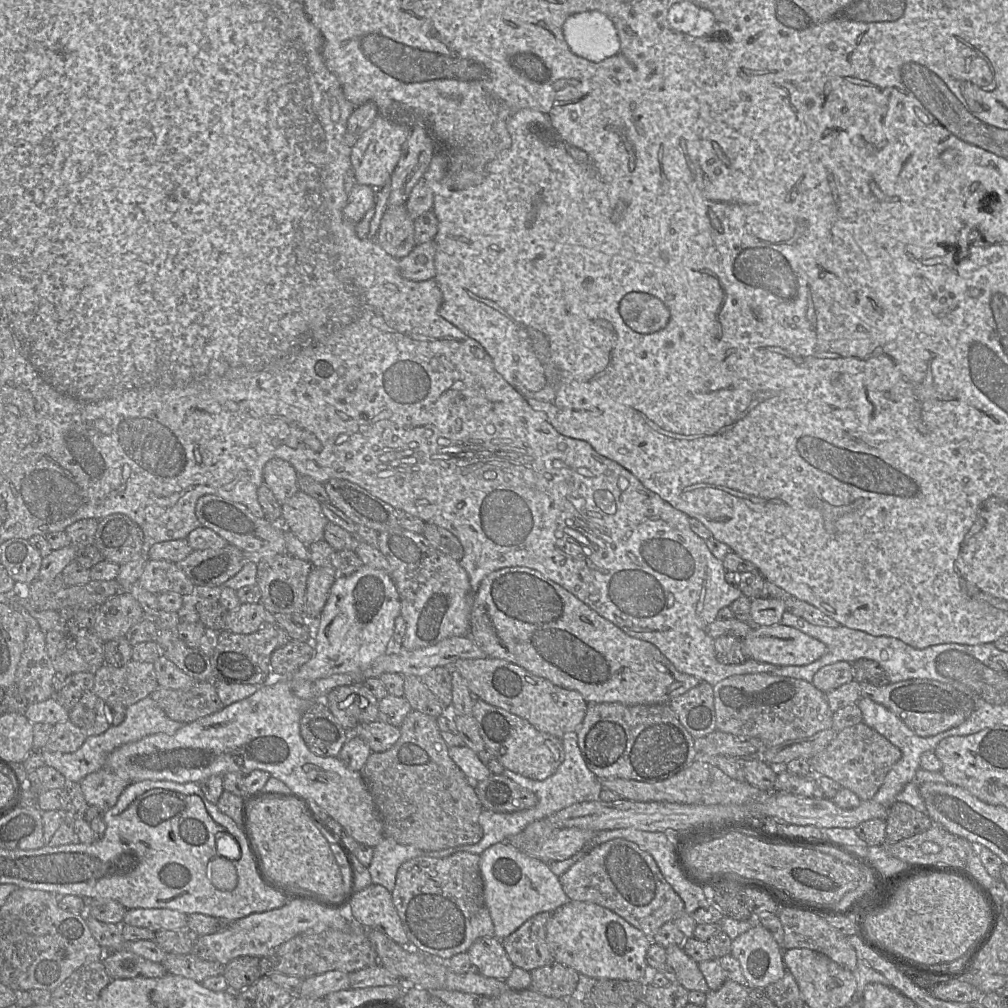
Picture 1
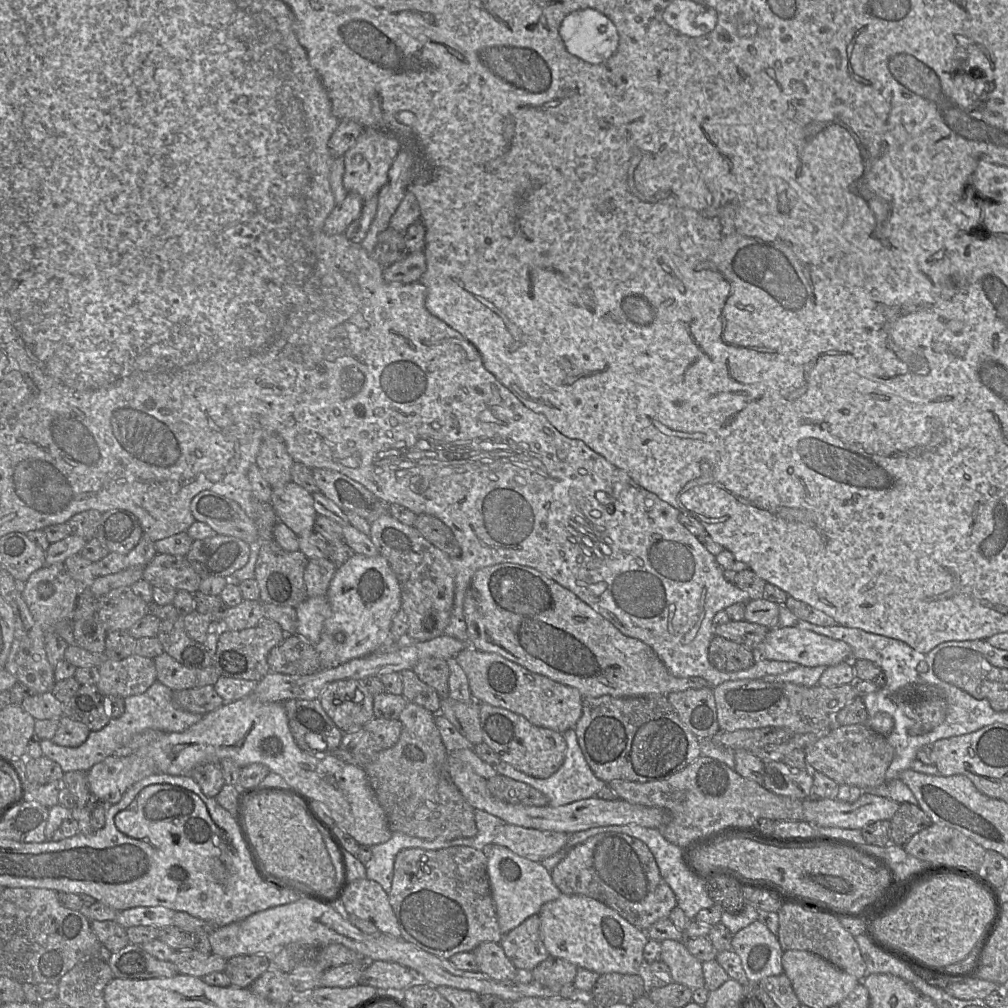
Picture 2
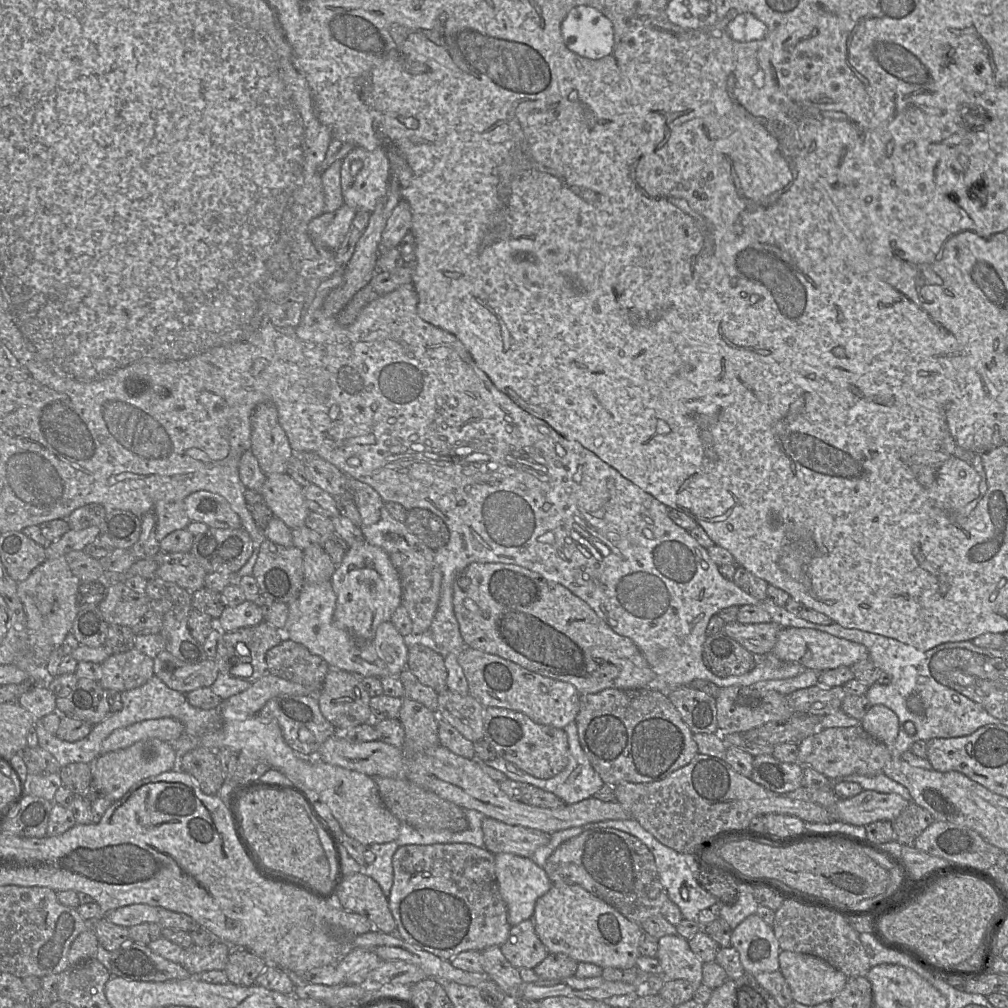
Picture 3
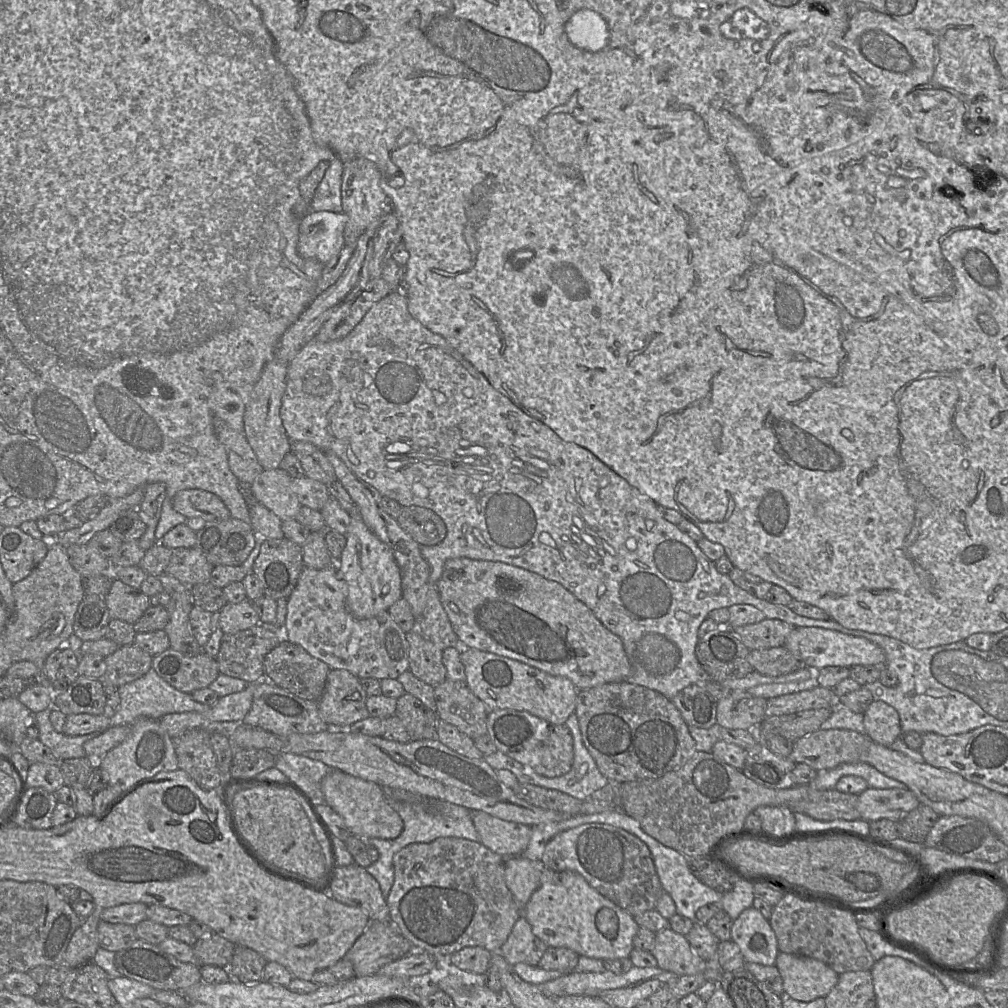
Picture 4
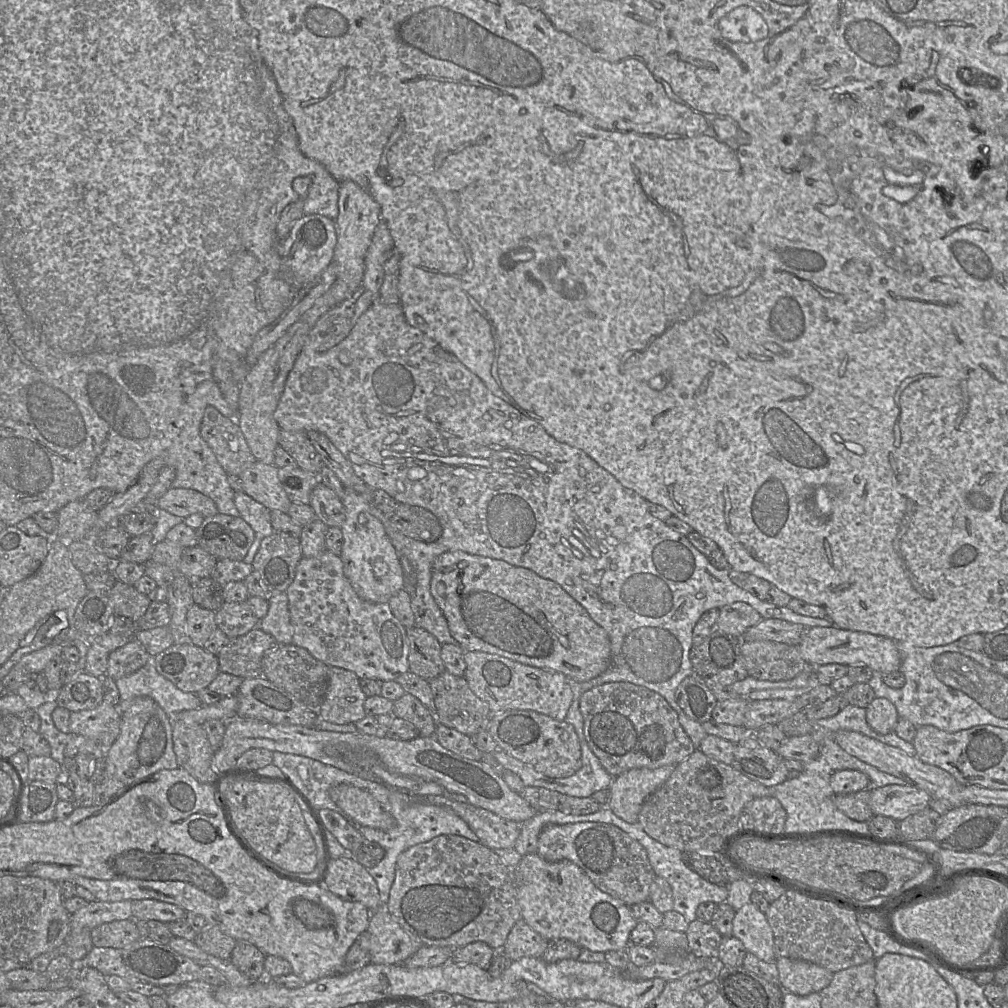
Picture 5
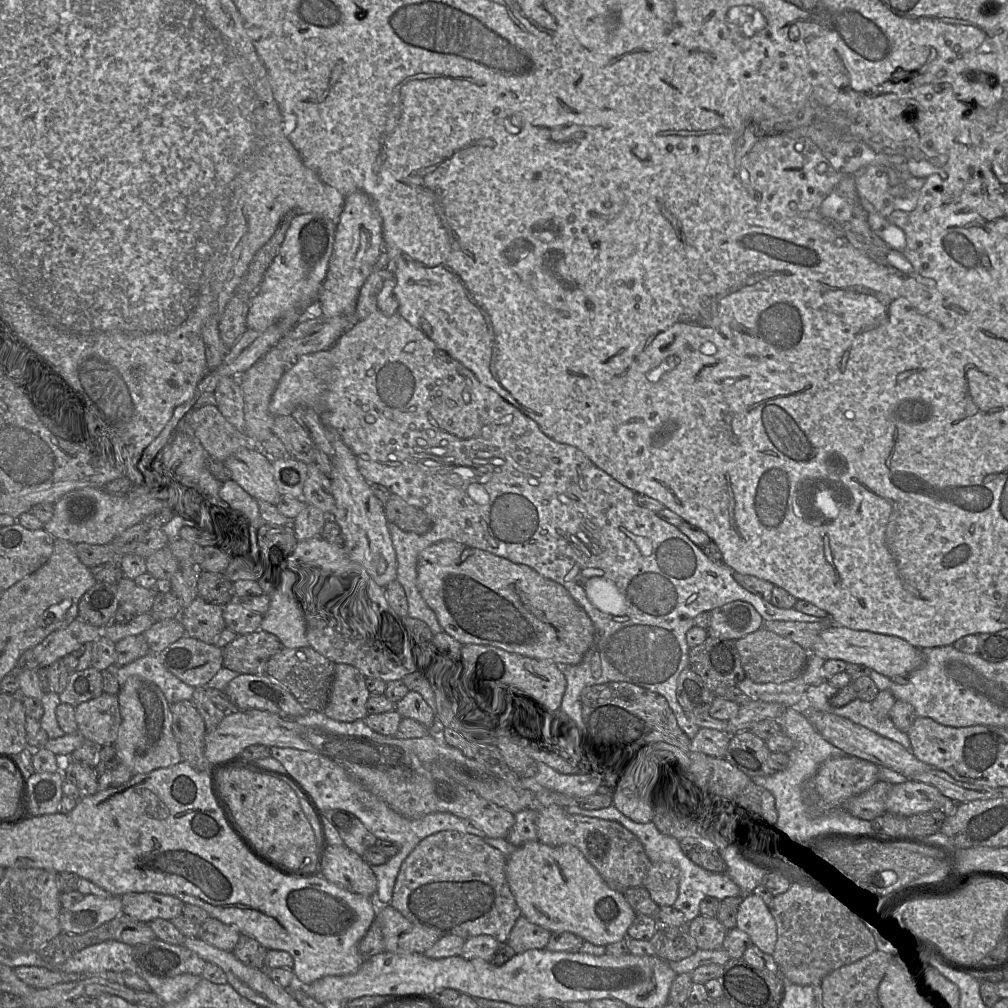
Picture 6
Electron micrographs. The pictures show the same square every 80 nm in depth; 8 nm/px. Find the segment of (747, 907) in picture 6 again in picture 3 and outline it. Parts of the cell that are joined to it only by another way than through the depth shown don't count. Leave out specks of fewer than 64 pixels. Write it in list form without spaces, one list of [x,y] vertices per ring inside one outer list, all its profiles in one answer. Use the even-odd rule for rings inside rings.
[[[757,913],[746,917],[732,930],[731,945],[738,951],[749,974],[779,970],[780,946],[772,926]]]

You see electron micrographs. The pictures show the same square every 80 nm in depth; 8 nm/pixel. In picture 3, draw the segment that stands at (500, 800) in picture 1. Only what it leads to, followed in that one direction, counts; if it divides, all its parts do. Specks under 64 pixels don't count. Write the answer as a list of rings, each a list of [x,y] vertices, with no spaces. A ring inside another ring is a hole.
[[[506,779],[499,786],[510,799],[531,806],[556,809],[567,805],[555,794],[528,783]]]

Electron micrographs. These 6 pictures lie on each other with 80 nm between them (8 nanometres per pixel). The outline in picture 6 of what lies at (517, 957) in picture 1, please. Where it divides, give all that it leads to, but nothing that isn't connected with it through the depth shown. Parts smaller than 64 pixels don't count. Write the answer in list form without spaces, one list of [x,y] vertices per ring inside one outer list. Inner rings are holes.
[[[522,915],[514,924],[507,943],[516,954],[531,949],[546,949],[550,934],[549,930],[531,923]]]

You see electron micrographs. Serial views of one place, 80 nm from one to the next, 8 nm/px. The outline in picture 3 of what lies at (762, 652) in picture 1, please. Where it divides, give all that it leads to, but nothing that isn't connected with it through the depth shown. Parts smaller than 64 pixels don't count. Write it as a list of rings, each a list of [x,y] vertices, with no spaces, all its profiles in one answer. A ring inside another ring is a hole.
[[[782,628],[771,652],[783,662],[798,663],[817,672],[840,666],[851,667],[869,659],[868,649],[863,644],[811,628]]]

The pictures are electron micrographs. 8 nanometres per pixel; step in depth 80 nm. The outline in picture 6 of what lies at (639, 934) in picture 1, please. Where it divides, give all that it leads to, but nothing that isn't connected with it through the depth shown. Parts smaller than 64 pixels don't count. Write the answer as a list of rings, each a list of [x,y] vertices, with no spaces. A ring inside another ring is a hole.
[[[538,840],[517,847],[506,858],[506,878],[521,913],[531,923],[546,928],[550,932],[571,932],[583,941],[606,946],[622,940],[633,923],[636,913],[624,895],[612,890],[598,871],[573,845],[548,846]]]

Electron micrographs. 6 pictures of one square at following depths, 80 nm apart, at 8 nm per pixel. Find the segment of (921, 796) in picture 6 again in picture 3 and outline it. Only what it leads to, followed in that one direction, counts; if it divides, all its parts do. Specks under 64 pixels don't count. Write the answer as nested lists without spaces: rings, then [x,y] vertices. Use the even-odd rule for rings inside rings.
[[[863,790],[852,798],[836,802],[834,820],[855,826],[866,826],[876,821],[893,822],[909,803],[896,793]]]

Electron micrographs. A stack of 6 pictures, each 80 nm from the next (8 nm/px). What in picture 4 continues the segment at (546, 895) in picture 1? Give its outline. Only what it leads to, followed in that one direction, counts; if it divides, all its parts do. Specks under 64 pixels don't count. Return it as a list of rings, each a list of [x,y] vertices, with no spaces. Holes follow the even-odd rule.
[[[523,856],[505,859],[505,883],[520,910],[520,916],[531,895],[540,886],[541,862]]]

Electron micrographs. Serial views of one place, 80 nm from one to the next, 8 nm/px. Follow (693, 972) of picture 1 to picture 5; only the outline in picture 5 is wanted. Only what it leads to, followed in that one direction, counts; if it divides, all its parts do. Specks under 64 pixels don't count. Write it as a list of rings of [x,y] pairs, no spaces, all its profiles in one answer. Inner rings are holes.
[[[661,927],[655,929],[655,938],[650,946],[658,962],[679,965],[683,961],[692,961],[697,956],[689,951],[686,933]]]

